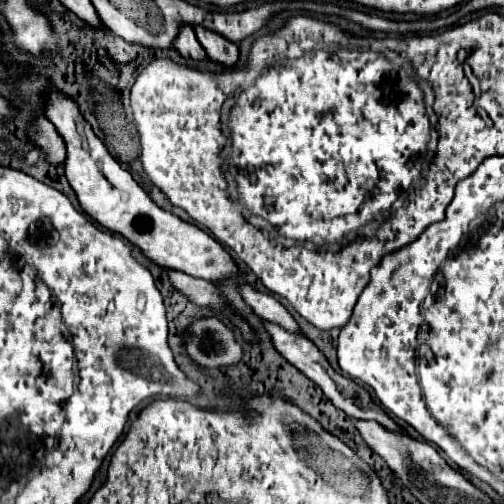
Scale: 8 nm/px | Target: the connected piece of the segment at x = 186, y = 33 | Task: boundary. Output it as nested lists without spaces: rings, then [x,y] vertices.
[[[188,24],[180,26],[180,32],[174,40],[174,48],[184,56],[184,58],[194,58],[194,60],[206,60],[206,52],[200,46],[200,42],[194,36],[194,30]]]

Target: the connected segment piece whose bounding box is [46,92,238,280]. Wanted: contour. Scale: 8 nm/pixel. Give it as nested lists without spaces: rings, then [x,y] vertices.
[[[50,92],[46,118],[56,126],[58,134],[66,142],[66,178],[74,188],[80,206],[90,218],[94,218],[100,226],[128,238],[150,260],[164,268],[180,270],[204,280],[218,280],[238,272],[230,254],[212,236],[208,236],[196,224],[184,222],[172,212],[158,208],[150,200],[132,174],[110,156],[102,140],[92,132],[90,124],[82,118],[78,106],[70,98]]]

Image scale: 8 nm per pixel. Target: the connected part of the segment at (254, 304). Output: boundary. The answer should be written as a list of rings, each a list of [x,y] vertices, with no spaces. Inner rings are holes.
[[[244,282],[238,290],[240,290],[244,302],[246,302],[260,318],[270,320],[270,322],[276,322],[276,324],[280,324],[282,328],[286,328],[288,332],[290,332],[290,330],[292,330],[292,332],[300,332],[296,320],[288,314],[288,310],[286,310],[274,296],[264,294],[264,292],[258,292],[258,290],[256,290],[252,284],[248,284],[248,282]]]

